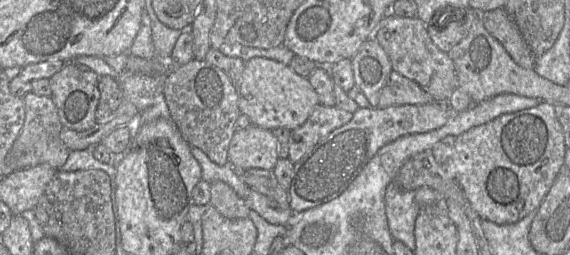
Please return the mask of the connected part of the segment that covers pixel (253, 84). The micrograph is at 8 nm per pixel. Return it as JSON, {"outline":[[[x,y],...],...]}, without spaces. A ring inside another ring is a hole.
{"outline":[[[261,57],[245,62],[237,92],[240,113],[246,115],[252,125],[267,130],[295,130],[306,122],[320,104],[319,96],[308,78],[295,73],[289,65]]]}

